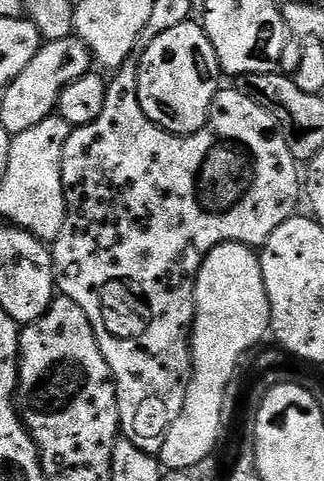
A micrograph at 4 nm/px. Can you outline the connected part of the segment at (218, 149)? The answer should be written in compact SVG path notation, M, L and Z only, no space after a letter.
M130 57L119 70L113 71L112 77L109 79L106 87L106 99L104 100L104 112L92 124L87 126L79 126L71 129L68 140L64 144L64 156L62 157L62 183L64 184L64 192L66 193L66 219L64 220L64 228L60 228L60 236L52 243L52 253L54 256L54 284L57 293L61 297L68 300L76 300L76 304L80 304L80 308L84 308L84 316L88 316L88 320L92 324L92 332L96 336L96 340L100 344L100 352L104 352L104 360L110 369L110 377L114 384L114 391L118 397L118 425L120 427L121 437L126 438L132 444L136 444L136 448L140 448L144 452L155 456L162 453L162 437L168 432L168 428L172 428L172 420L176 420L176 416L180 416L180 412L184 408L184 396L186 389L190 383L190 372L192 363L190 360L190 331L194 329L194 285L198 279L200 268L204 264L204 260L208 256L208 252L212 252L212 248L216 248L221 242L239 242L251 248L260 248L268 240L268 236L272 236L272 232L276 232L276 228L280 228L280 224L284 224L284 220L295 217L298 206L298 197L301 199L304 194L304 178L298 169L300 163L298 159L292 156L292 152L288 148L288 144L284 140L281 130L278 129L278 122L264 108L260 108L260 104L256 104L256 100L252 100L248 96L244 96L236 88L219 89L218 95L214 97L214 103L210 109L210 118L204 124L204 128L200 128L200 132L195 134L169 134L167 130L161 130L155 122L148 120L148 116L144 116L144 108L140 108L140 100L138 99L138 58Z

